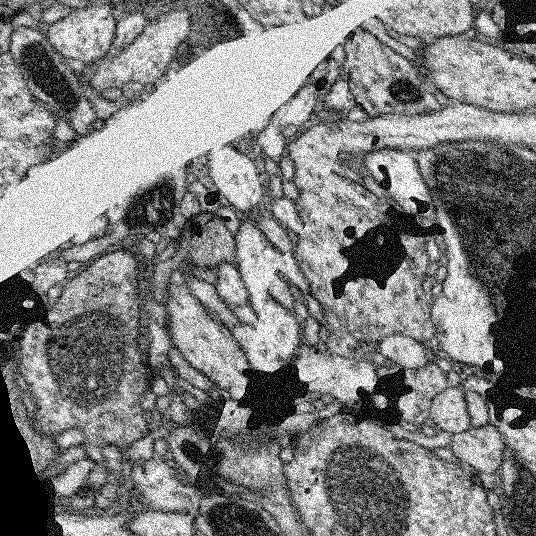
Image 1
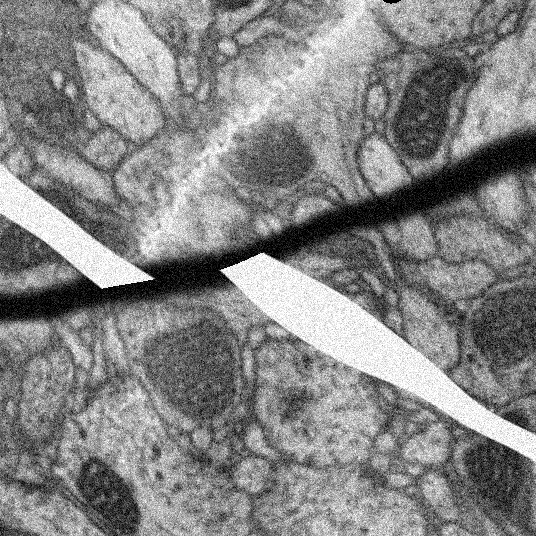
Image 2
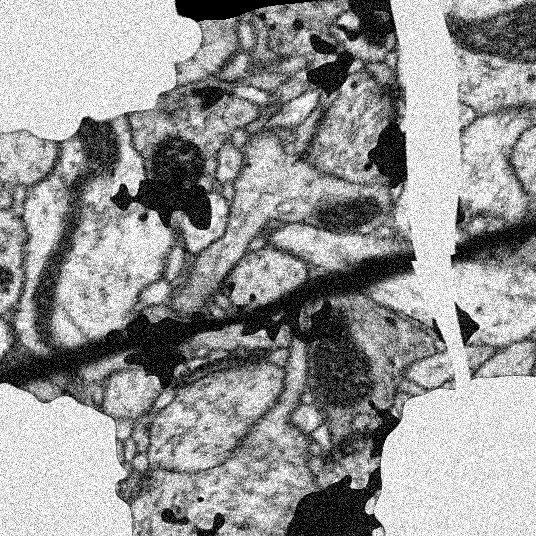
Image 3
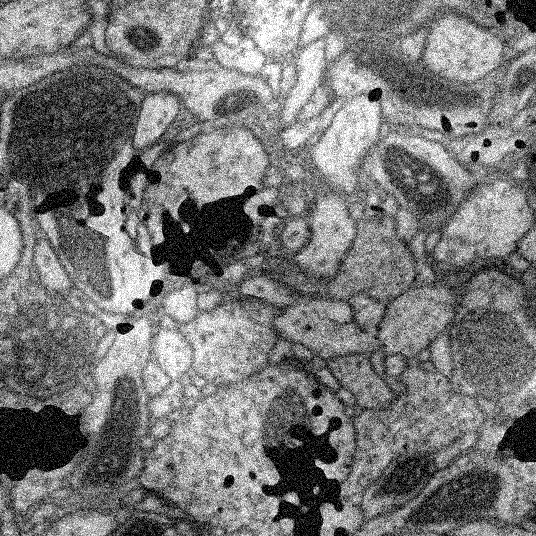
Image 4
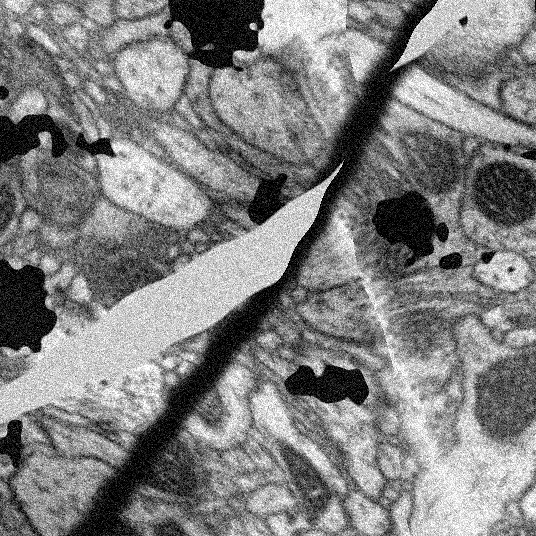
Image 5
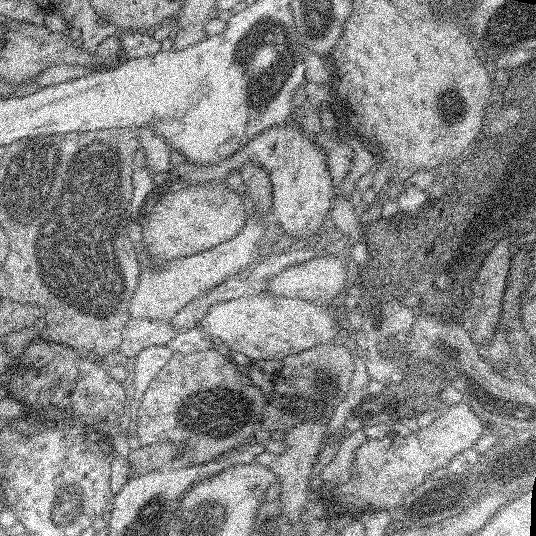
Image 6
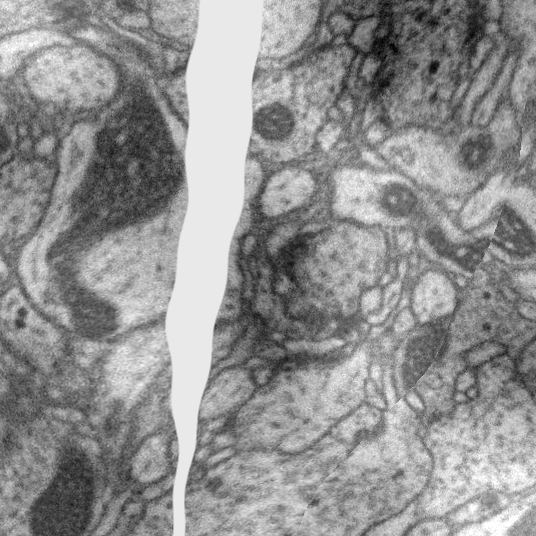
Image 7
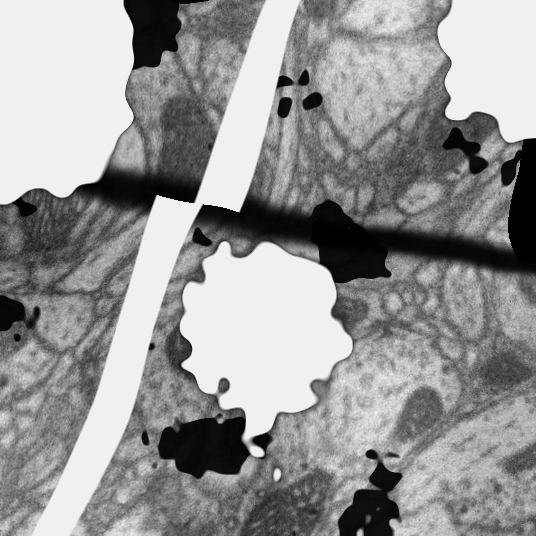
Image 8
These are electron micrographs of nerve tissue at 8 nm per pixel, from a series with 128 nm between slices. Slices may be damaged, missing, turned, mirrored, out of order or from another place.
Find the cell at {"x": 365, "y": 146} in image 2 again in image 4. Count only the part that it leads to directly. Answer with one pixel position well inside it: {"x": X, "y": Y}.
{"x": 158, "y": 111}

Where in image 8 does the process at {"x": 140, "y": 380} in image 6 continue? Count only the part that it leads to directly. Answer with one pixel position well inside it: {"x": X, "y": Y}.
{"x": 191, "y": 259}

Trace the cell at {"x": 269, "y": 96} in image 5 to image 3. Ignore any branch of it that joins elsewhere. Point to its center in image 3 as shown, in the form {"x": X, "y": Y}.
{"x": 266, "y": 277}

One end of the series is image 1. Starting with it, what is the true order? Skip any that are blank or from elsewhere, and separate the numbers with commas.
1, 4, 7, 3, 2, 8, 5, 6

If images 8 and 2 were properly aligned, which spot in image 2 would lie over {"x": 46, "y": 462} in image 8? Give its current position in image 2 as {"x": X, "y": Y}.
{"x": 431, "y": 465}

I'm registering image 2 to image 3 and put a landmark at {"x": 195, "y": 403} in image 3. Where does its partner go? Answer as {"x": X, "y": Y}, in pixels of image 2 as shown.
{"x": 343, "y": 391}

